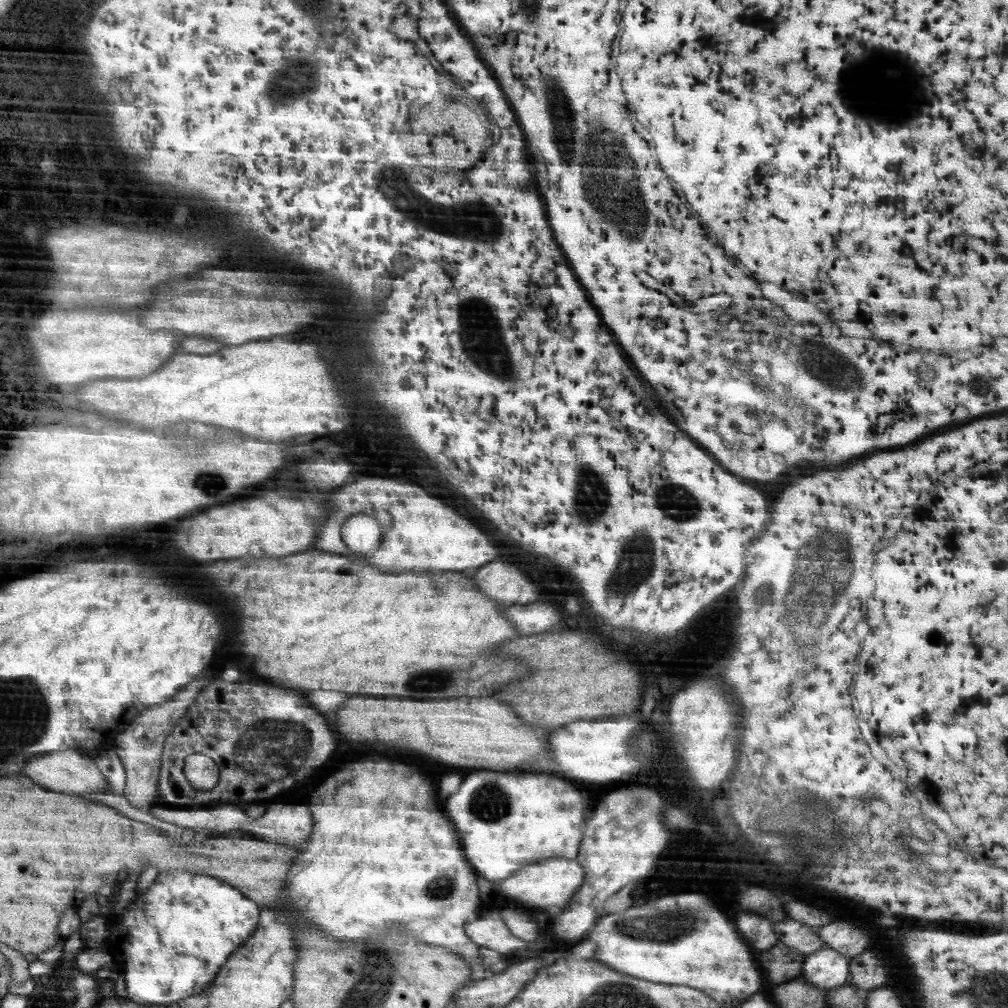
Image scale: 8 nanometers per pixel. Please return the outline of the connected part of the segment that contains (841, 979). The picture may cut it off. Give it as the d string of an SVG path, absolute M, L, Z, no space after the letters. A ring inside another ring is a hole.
M821 948L803 959L799 977L821 990L828 991L843 986L851 980L849 958L837 950Z

